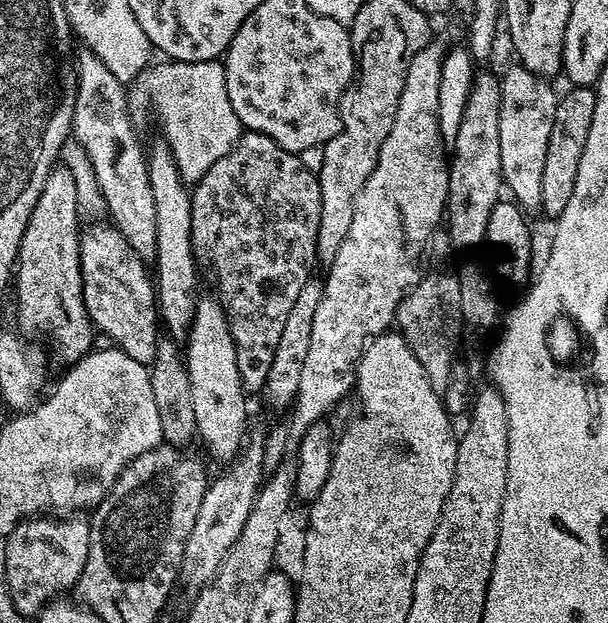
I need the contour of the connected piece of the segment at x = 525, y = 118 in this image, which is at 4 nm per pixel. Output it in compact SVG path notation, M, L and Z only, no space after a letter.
M519 63L508 68L500 80L500 101L498 119L498 137L501 146L503 186L512 193L511 198L519 204L521 210L531 213L537 212L542 201L542 168L546 165L546 152L549 148L549 139L554 125L554 116L557 113L559 94L555 92L545 76L530 73Z

